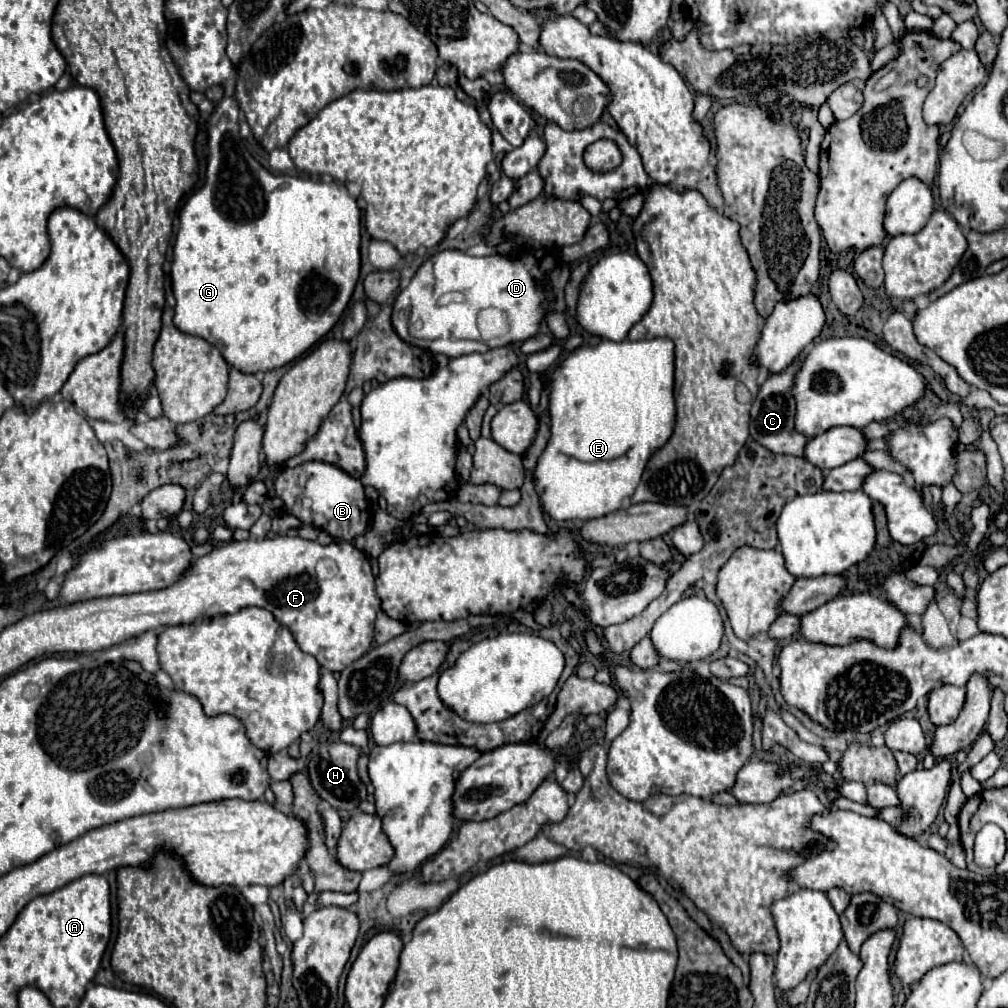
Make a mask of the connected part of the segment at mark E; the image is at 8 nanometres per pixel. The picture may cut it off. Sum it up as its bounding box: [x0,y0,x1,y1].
[532,339,676,521]

